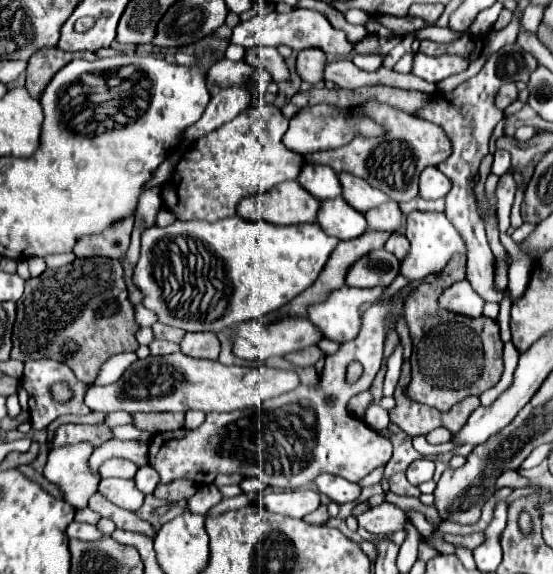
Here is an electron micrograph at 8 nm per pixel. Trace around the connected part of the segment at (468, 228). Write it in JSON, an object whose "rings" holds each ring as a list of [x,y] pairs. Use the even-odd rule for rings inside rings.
{"rings":[[[515,43],[505,45],[495,55],[489,57],[489,61],[483,65],[483,69],[475,77],[471,77],[469,81],[465,81],[463,85],[459,85],[457,89],[453,89],[449,93],[435,91],[433,95],[429,95],[429,105],[425,105],[413,113],[419,119],[427,119],[427,121],[443,127],[453,143],[451,157],[437,165],[437,169],[453,181],[453,189],[445,197],[445,215],[455,225],[455,229],[463,237],[463,243],[467,245],[467,281],[485,301],[493,301],[493,303],[501,303],[503,291],[497,291],[493,287],[493,275],[495,275],[493,259],[495,257],[489,249],[489,243],[485,237],[485,227],[477,213],[477,203],[473,197],[473,183],[475,183],[473,179],[479,171],[483,157],[489,153],[489,137],[491,137],[495,125],[503,119],[503,113],[493,103],[497,89],[503,83],[517,81],[517,79],[527,83],[529,75],[535,67],[537,67],[537,61],[529,53],[525,53],[519,45],[515,45]]]}

